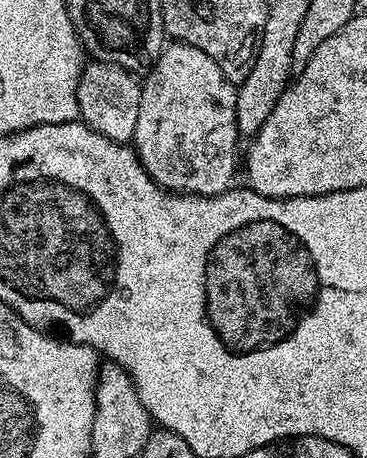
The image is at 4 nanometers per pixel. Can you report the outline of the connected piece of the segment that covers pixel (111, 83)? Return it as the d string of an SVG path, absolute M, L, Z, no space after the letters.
M89 61L80 73L80 83L76 89L79 121L94 132L106 136L115 142L132 142L134 124L138 124L138 104L142 82L133 71L123 70L105 62Z

